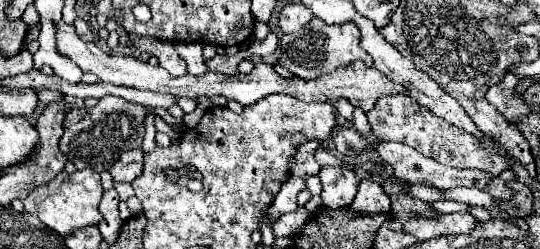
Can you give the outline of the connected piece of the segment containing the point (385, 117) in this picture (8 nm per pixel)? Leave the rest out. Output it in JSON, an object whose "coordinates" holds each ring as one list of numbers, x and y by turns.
{"coordinates":[[403,93,383,95,377,101,377,105,373,107,373,111,369,111,367,115,369,115,371,129,375,131,379,141,399,141,399,143,411,145,417,151,421,151,425,157,431,157,449,167,475,167,475,169,487,171,491,175,499,175,501,171,509,169,507,159,501,159,501,157,507,157,505,153,499,151,499,155,497,155,495,149,483,149,475,141,475,137,453,127,451,123,443,121,441,117,433,115,429,109,419,107,409,95,403,95]]}

